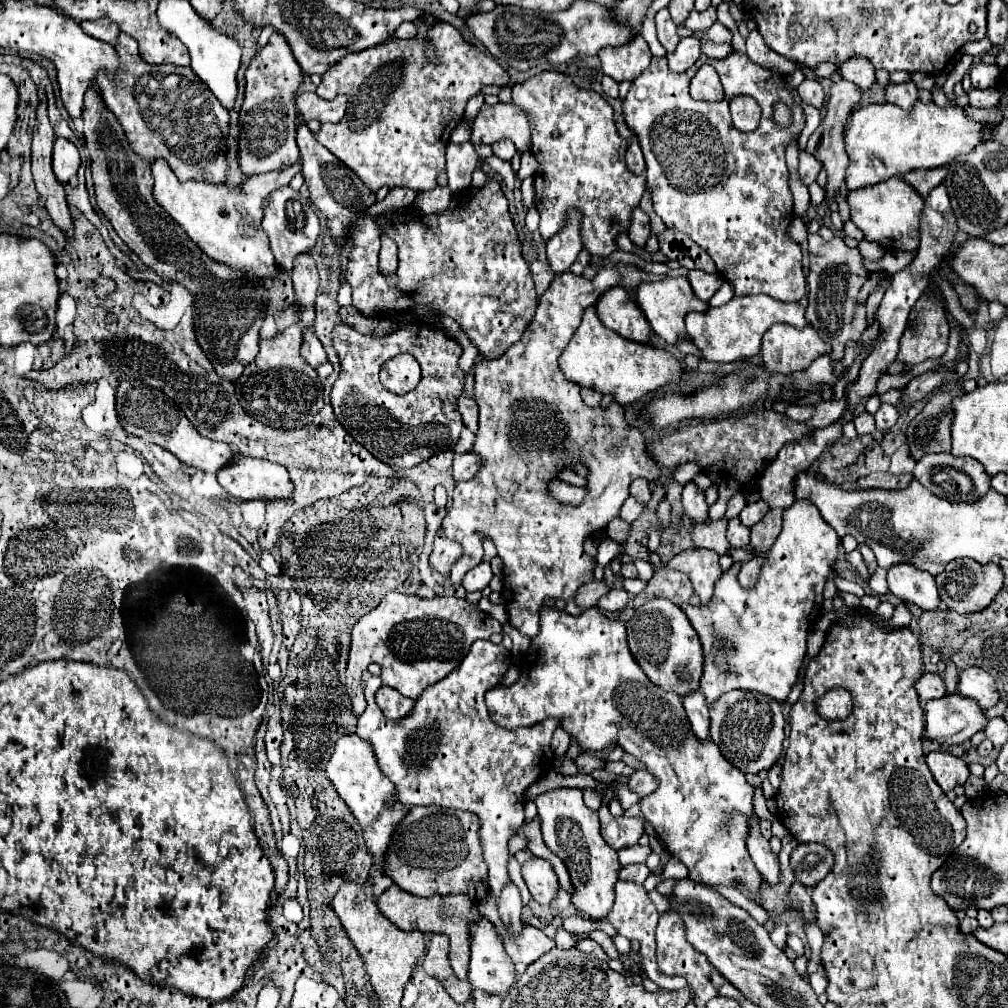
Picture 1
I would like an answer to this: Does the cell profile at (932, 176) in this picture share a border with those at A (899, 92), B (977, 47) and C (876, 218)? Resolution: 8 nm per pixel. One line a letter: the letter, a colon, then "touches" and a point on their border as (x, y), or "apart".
A: apart
B: apart
C: touches (913, 187)

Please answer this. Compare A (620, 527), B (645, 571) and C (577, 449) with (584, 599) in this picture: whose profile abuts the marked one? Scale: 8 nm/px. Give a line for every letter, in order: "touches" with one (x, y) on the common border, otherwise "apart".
A: apart
B: apart
C: touches (575, 594)

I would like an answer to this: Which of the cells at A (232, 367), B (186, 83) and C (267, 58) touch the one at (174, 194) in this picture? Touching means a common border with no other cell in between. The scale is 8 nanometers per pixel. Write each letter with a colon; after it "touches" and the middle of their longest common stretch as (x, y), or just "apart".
A: touches (190, 237)
B: touches (187, 180)
C: touches (274, 169)

